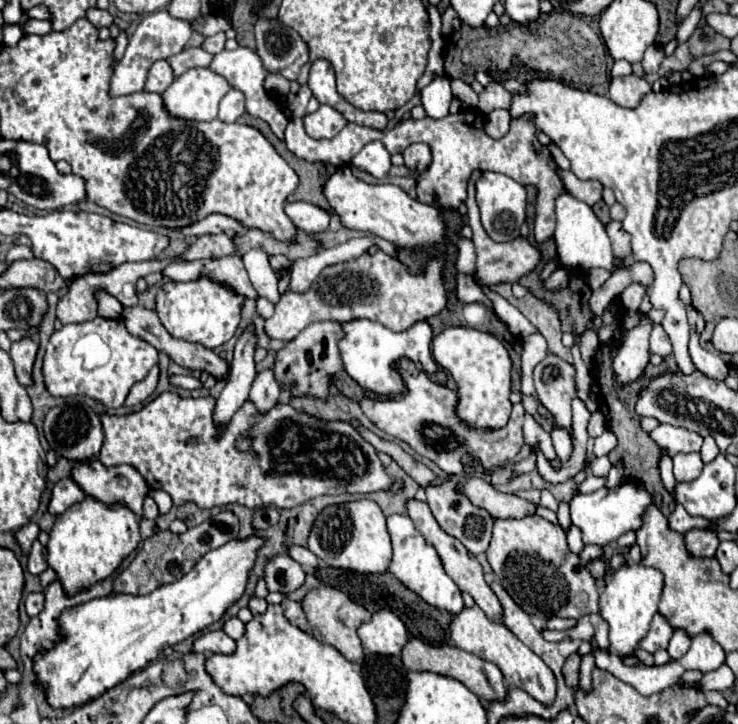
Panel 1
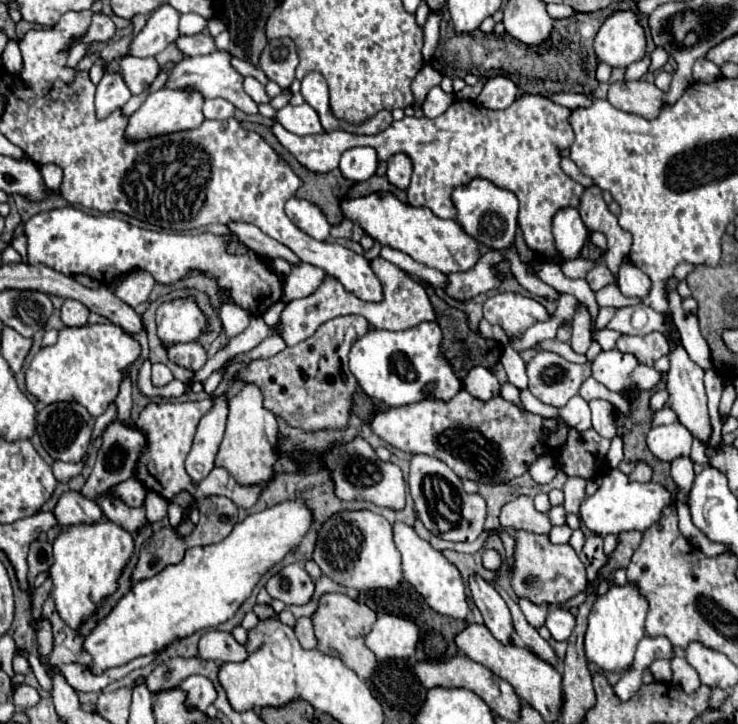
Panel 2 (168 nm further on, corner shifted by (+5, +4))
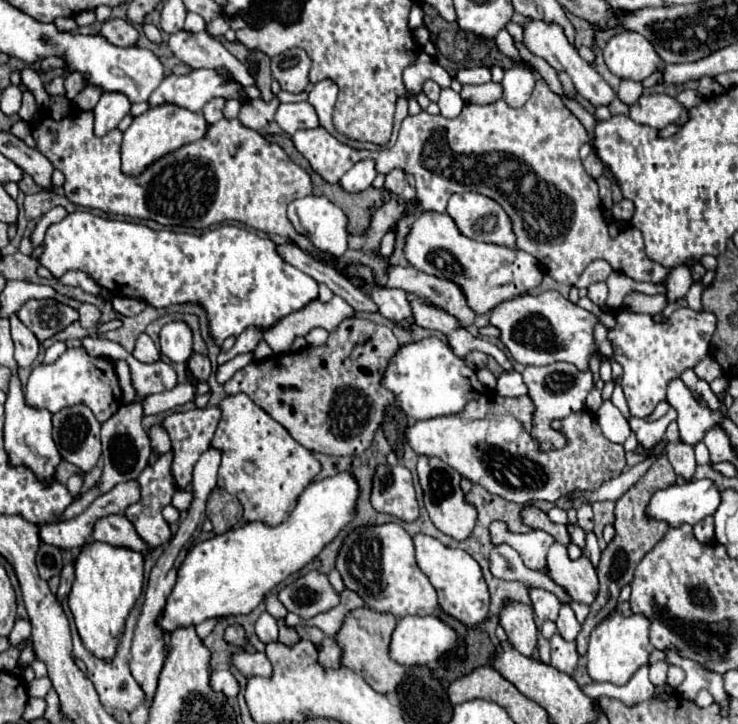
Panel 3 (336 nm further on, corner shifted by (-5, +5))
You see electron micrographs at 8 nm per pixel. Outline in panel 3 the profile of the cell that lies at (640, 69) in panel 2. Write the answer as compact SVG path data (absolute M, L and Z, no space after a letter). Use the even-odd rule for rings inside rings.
M621 81L621 87L617 91L617 97L631 107L631 103L635 103L639 97L641 97L641 83L635 83L635 81Z

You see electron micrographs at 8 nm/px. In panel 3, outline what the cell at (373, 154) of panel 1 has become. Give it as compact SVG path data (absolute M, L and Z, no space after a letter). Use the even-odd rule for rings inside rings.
M359 161L355 167L351 167L351 169L343 175L341 187L343 187L347 193L365 191L367 187L371 187L375 175L377 175L377 171L375 171L375 163L373 163L373 161Z

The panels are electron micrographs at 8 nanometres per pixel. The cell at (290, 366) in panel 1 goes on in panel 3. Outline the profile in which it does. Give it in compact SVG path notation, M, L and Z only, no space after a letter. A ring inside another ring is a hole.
M351 317L345 319L333 333L329 333L329 341L325 345L305 347L295 353L253 361L247 367L239 369L223 387L229 395L249 395L261 409L265 409L275 421L279 421L295 441L299 441L309 451L337 457L361 455L371 447L375 431L383 423L385 409L395 403L395 395L391 395L391 391L381 385L383 371L387 371L387 363L391 361L391 355L395 355L395 351L399 351L399 341L389 327Z

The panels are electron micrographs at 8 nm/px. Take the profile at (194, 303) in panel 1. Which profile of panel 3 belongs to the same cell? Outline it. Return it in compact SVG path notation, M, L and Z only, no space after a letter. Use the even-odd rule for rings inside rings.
M183 321L167 323L159 333L161 355L169 357L173 363L185 363L193 355L193 333Z

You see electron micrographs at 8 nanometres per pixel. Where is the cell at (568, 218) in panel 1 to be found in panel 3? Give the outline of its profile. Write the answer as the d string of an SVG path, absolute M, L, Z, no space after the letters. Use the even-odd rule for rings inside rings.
M679 265L677 269L671 271L671 275L663 283L667 285L667 297L669 297L669 301L685 297L687 291L689 291L689 287L691 287L691 283L693 283L689 267Z

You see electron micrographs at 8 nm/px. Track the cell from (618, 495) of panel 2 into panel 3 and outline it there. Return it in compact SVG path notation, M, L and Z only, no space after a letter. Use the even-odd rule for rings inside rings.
M693 479L683 485L657 491L649 505L647 515L667 521L671 527L681 523L695 525L707 515L713 515L721 503L721 491L711 479Z

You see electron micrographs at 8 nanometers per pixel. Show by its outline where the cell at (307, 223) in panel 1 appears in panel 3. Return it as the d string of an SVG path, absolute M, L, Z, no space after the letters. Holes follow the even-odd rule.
M307 195L287 207L287 217L297 233L309 237L315 249L339 259L347 251L347 215L327 197Z

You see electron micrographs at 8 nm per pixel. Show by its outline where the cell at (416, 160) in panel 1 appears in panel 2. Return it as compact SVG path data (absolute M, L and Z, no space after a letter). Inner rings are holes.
M403 152L391 156L387 160L387 178L397 186L397 188L403 188L407 190L409 186L409 180L411 180L411 174L413 174L413 162L409 160L409 156L405 156Z

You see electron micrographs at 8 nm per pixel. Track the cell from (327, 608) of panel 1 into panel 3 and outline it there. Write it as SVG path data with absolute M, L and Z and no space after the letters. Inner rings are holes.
M361 607L351 611L345 617L343 627L335 637L335 641L343 647L343 665L359 673L377 693L395 693L399 683L405 679L403 665L395 663L389 657L389 641L391 641L395 623L397 619L393 615L377 613L377 611L371 611L369 607Z

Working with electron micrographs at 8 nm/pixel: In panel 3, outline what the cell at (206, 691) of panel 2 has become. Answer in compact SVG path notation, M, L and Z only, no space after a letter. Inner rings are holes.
M229 669L213 671L213 675L211 675L211 687L215 691L225 693L227 697L237 697L237 693L239 693L239 683L237 683L237 679L233 677L233 673Z

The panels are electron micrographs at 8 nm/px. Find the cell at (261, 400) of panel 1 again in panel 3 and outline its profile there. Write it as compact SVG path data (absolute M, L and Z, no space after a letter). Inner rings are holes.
M239 393L225 397L219 407L221 421L211 441L211 447L221 451L217 485L239 499L243 507L243 519L247 523L283 523L283 519L287 519L291 513L291 507L295 507L299 501L299 495L321 471L321 463L247 395Z

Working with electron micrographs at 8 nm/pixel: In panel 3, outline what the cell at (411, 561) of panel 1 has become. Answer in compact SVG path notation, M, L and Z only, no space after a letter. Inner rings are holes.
M419 533L413 537L413 543L417 549L417 565L429 577L431 585L435 587L435 591L439 595L439 607L447 615L455 617L457 621L461 621L467 627L481 623L489 613L489 601L491 599L489 599L489 589L487 589L487 583L483 579L479 563L467 551L449 549L429 535Z

